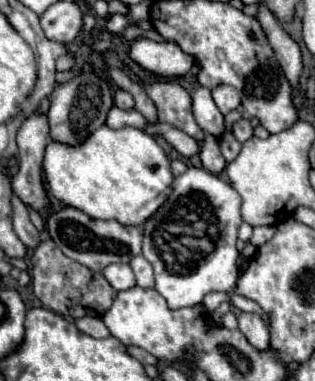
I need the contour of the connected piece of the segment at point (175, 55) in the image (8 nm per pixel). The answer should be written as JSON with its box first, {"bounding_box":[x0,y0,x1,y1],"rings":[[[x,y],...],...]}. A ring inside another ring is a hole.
{"bounding_box":[130,38,194,78],"rings":[[[150,38],[136,40],[130,48],[130,58],[144,70],[166,78],[184,76],[194,64],[194,56],[182,52],[176,42],[154,42]]]}

